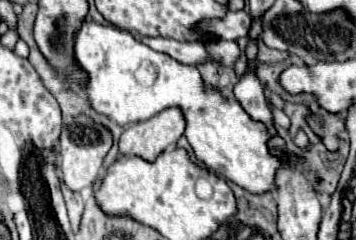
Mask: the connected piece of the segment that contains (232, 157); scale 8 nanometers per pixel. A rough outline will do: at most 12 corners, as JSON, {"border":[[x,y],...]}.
{"border":[[82,22],[84,94],[118,126],[182,108],[194,156],[274,190],[266,126],[196,66]]}

